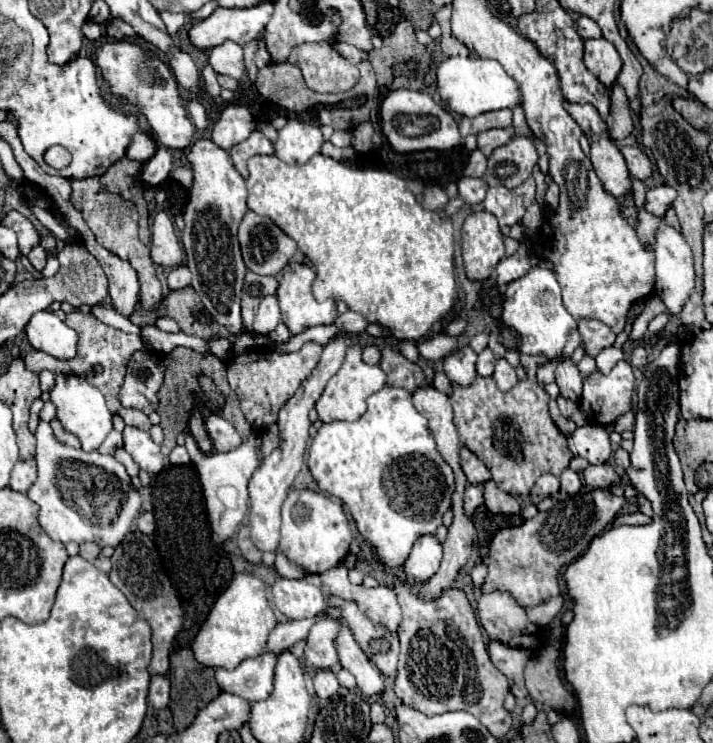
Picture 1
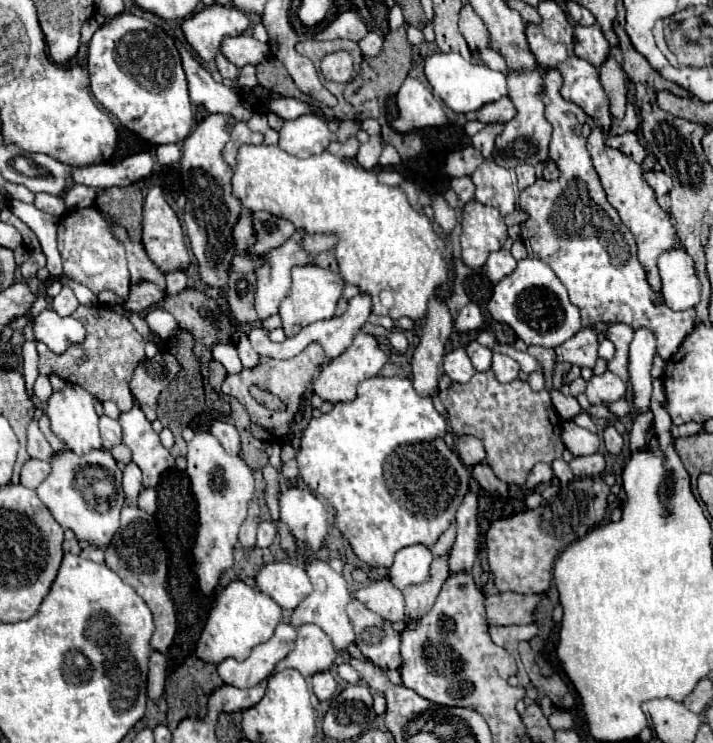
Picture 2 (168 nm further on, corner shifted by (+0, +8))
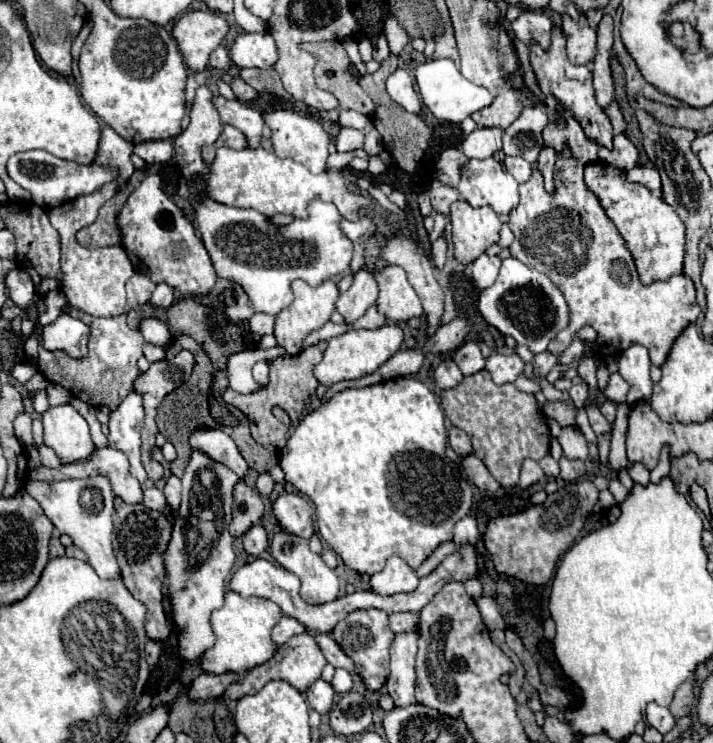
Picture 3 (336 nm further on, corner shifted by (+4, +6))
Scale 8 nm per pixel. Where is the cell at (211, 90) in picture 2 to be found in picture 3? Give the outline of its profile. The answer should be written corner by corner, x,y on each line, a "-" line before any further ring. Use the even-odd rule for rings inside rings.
215,96
213,100
217,104
219,116
223,124
235,126
241,130
247,138
247,148
259,148
263,140
263,120
261,114
257,114
255,108
251,106
241,106
241,102
235,100
225,100
223,96

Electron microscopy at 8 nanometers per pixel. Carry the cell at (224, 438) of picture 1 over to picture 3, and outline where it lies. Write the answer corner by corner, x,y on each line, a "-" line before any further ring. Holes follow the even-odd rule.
197,430
189,438
189,444
193,450
203,452
205,456
227,466
241,478
245,478
245,474
249,472
247,462
243,460
243,456
237,450
237,444
223,430

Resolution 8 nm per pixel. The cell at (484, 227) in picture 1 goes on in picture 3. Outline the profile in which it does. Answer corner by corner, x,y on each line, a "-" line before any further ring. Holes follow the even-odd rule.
465,200
451,204
451,226
455,258
461,264
471,264
491,244
499,240
501,222
491,206
473,208

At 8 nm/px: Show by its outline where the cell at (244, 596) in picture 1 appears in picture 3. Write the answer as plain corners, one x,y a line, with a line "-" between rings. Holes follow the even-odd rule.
235,592
225,594
225,604
211,616
211,626
217,636
215,646
209,648
201,656
201,666
209,674
225,674
225,672
235,672
243,676
251,668
269,662
275,652
277,644
271,640
271,630
281,618
281,608
267,600
267,598
243,598

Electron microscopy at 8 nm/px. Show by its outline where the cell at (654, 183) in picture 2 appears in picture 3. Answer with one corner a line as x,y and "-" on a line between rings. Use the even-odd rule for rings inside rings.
635,166
633,170
627,172
627,180
629,182
637,182
647,186
653,194
661,194
661,180
659,180
659,172
653,166

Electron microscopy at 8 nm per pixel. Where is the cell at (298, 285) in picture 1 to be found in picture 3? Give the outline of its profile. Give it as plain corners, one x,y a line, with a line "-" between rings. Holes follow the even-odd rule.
295,280
291,286
293,286
295,300
293,300
291,306
287,306
283,312
277,314
273,336
277,338
277,344
287,350
287,354
297,356
303,350
301,342
305,340
305,336
313,330
319,330
325,322
329,322
329,318
335,310
335,302
339,298
339,290
337,290
337,284
331,282
331,280
323,282
317,288
309,288
309,284
305,284
303,280

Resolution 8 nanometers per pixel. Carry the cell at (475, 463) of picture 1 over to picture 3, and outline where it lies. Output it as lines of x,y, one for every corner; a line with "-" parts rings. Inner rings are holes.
455,426
449,428
449,446
451,446
459,456
467,456
467,454
473,452
471,438
469,438
463,430
459,430
459,428
455,428

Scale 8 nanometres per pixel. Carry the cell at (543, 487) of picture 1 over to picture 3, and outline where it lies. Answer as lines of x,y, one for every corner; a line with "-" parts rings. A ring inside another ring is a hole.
525,460
523,462
523,466
521,466
521,480
519,480
519,488
527,488
527,486
531,486
531,484
535,484
537,480
541,480
541,478
545,478
545,474
541,472
541,468
539,468
539,464
535,462
535,460

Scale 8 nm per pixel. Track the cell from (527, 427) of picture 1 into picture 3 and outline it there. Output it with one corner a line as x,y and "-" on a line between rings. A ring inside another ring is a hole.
481,370
477,374
465,376
459,386
451,390
441,392
441,406
449,422
461,430
465,430
473,442
473,454
487,466
491,476
503,486
513,488
519,482
519,468
525,458
541,460
545,454
549,454
549,426
537,408
537,400
533,394
517,390
513,384
495,384
491,380
491,374
487,370

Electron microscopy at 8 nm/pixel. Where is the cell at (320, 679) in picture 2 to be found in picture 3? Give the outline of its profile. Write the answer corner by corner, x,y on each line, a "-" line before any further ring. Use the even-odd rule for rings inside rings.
317,680
307,692
307,702
313,710
317,710
319,714
327,714
333,706
333,698
335,698
335,692
331,688
331,684
327,684
325,680

